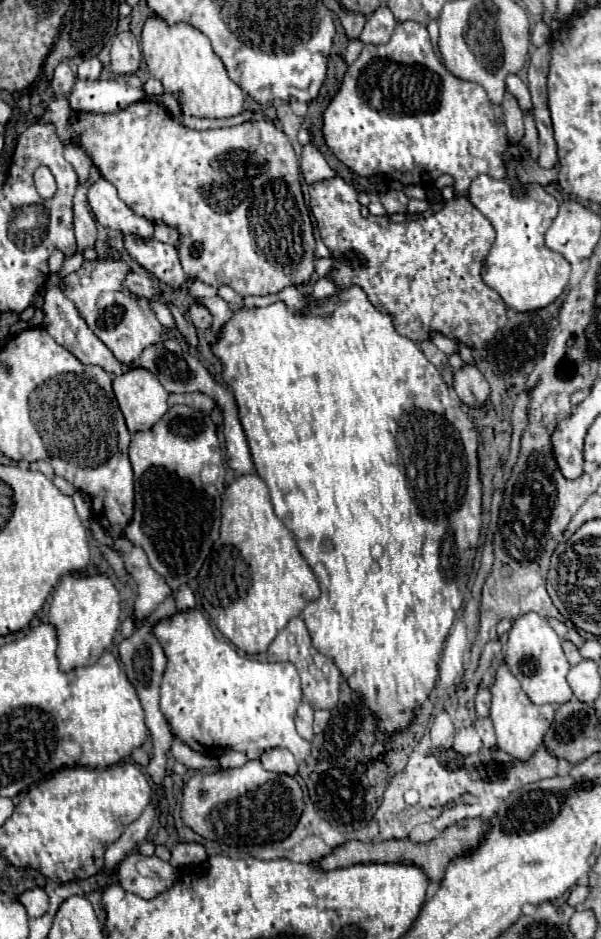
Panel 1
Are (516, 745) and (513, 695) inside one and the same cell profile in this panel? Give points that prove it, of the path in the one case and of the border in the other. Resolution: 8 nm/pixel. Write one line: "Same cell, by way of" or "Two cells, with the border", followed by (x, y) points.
Same cell, by way of (512, 721)

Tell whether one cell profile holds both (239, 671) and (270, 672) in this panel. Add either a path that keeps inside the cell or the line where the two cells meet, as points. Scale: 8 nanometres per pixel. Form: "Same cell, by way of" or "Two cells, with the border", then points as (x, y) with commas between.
Same cell, by way of (255, 675)

